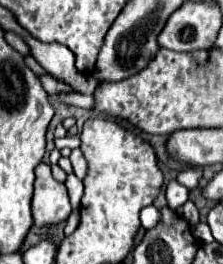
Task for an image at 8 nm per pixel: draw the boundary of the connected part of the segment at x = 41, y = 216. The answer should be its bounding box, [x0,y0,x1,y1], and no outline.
[31,163,71,227]

